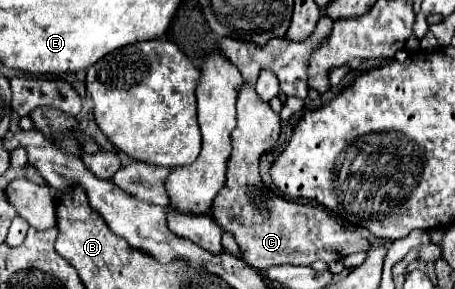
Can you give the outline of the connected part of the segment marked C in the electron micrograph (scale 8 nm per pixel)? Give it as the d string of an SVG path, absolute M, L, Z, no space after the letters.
M243 85L237 99L237 127L231 133L231 157L227 163L227 181L215 199L213 219L223 233L231 233L241 249L239 259L255 271L269 265L311 265L321 259L325 263L339 261L351 253L367 251L369 241L355 229L343 227L329 213L319 207L291 203L271 193L259 175L259 161L269 153L281 135L281 119L269 107L259 101L251 85Z

